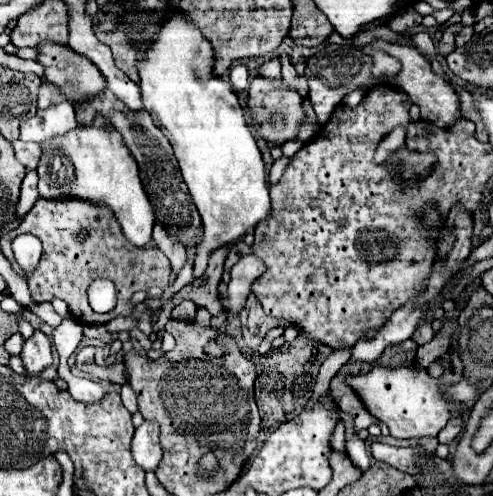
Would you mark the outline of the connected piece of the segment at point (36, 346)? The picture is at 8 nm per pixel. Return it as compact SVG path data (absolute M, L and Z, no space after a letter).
M34 331L32 337L24 341L24 349L20 353L26 371L30 375L40 373L44 367L52 365L52 353L50 353L50 339L42 331Z

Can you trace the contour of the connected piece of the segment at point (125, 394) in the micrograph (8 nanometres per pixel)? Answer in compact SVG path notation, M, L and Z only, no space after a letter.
M124 383L124 385L121 386L120 396L124 407L126 407L130 413L136 413L136 411L138 411L138 409L136 409L136 395L134 395L134 391L132 391L132 387L130 387L128 383Z

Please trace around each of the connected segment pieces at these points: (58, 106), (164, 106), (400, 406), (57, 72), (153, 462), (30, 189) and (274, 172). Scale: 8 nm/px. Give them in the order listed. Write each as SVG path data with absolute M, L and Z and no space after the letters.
M56 101L46 109L38 109L34 117L20 125L20 139L44 143L52 137L68 133L76 125L74 107L68 101Z
M168 19L152 47L148 59L140 63L142 101L156 127L170 141L182 179L202 217L204 239L198 245L193 264L194 279L198 279L208 266L210 251L232 245L248 231L254 231L260 221L270 217L272 201L264 161L246 125L238 97L230 83L212 77L212 47L208 47L208 39L192 23Z
M372 367L364 375L348 377L348 383L358 391L360 397L364 397L364 403L368 403L372 415L388 425L390 435L400 439L436 437L452 417L468 411L466 403L456 403L456 411L452 411L450 403L436 389L434 377L430 377L422 367Z
M40 43L38 45L38 63L44 65L46 79L54 83L66 97L68 101L76 107L88 99L98 97L106 89L106 79L100 75L100 69L90 61L84 59L82 55L76 55L68 45L58 45L58 43Z
M144 421L132 439L132 457L138 463L138 467L144 467L144 471L156 471L158 463L162 461L162 447L158 441L160 427L156 421Z
M28 171L26 177L24 177L24 181L22 181L20 201L18 201L18 205L16 205L18 217L24 217L24 215L30 211L32 203L40 197L38 191L36 191L36 183L38 183L38 173L36 173L36 171Z
M280 157L280 159L276 159L274 161L274 165L272 165L272 169L270 169L270 183L278 183L280 181L280 177L282 177L282 173L284 173L284 169L290 165L290 157Z

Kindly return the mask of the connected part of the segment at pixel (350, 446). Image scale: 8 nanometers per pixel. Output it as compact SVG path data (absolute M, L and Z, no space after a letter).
M338 411L338 415L346 423L346 453L352 459L352 463L364 473L370 469L370 457L366 455L364 441L358 435L352 435L352 417L342 411Z

